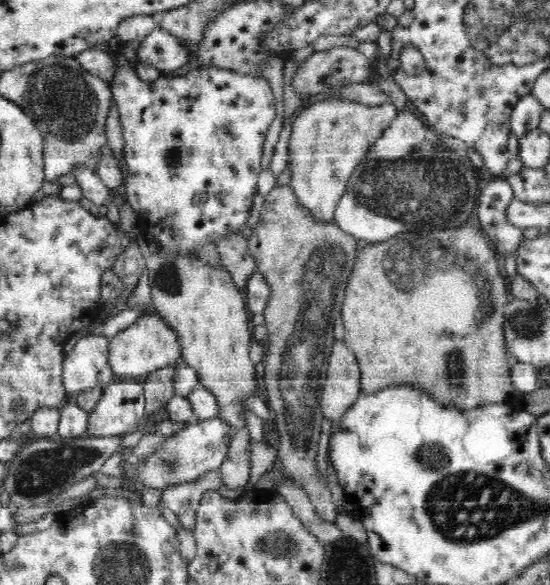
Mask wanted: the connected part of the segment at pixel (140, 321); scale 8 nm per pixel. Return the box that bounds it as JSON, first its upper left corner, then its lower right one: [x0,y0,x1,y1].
[107,310,179,380]

